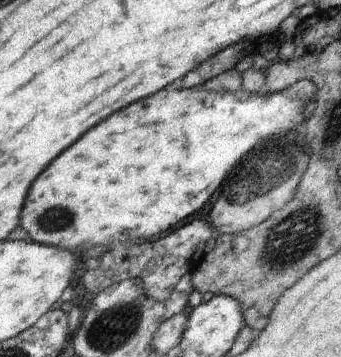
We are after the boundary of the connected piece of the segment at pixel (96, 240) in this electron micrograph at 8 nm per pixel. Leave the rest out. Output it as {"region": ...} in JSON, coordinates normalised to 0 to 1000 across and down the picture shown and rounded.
{"region":[[[906,221],[862,232],[830,258],[789,263],[777,255],[730,258],[707,244],[695,258],[578,252],[478,252],[425,275],[337,325],[279,353],[243,392],[226,392],[155,471],[91,527],[79,583],[67,583],[62,639],[97,675],[238,706],[258,689],[372,675],[428,675],[466,650],[501,644],[537,611],[595,583],[625,538],[648,521],[666,482],[754,403],[806,375],[871,359],[889,336],[889,308],[938,238]]]}

